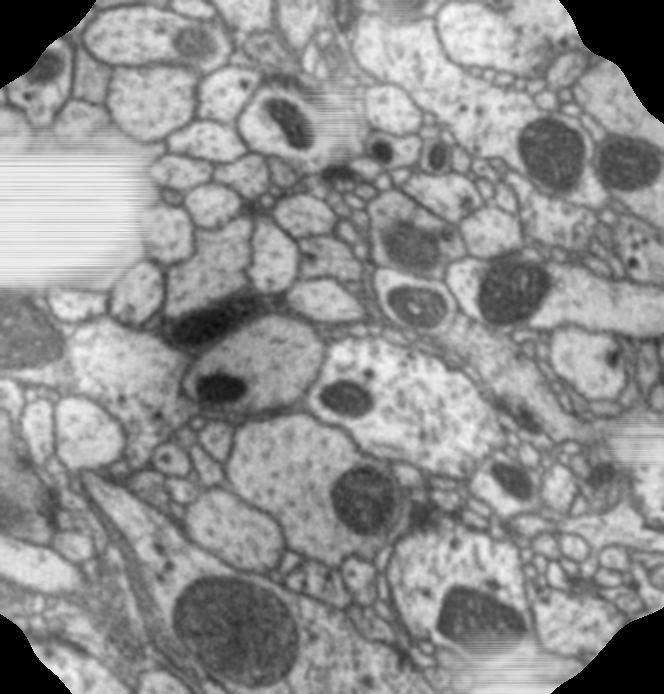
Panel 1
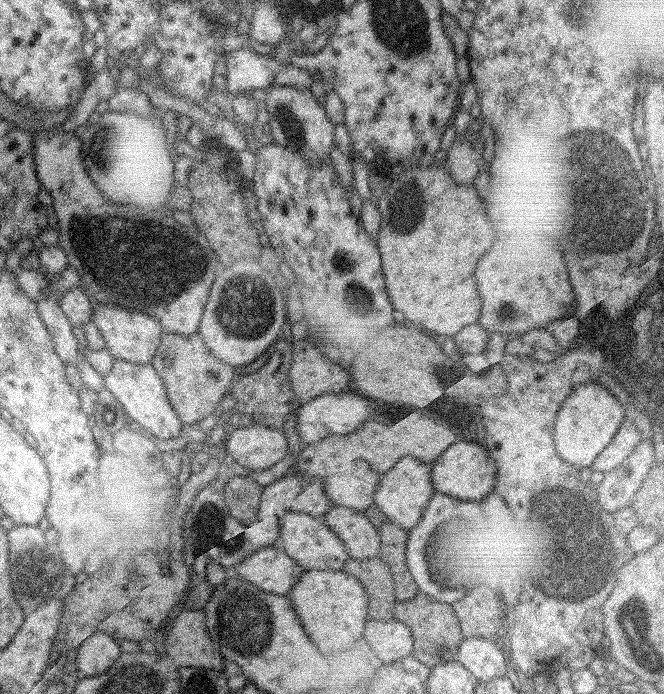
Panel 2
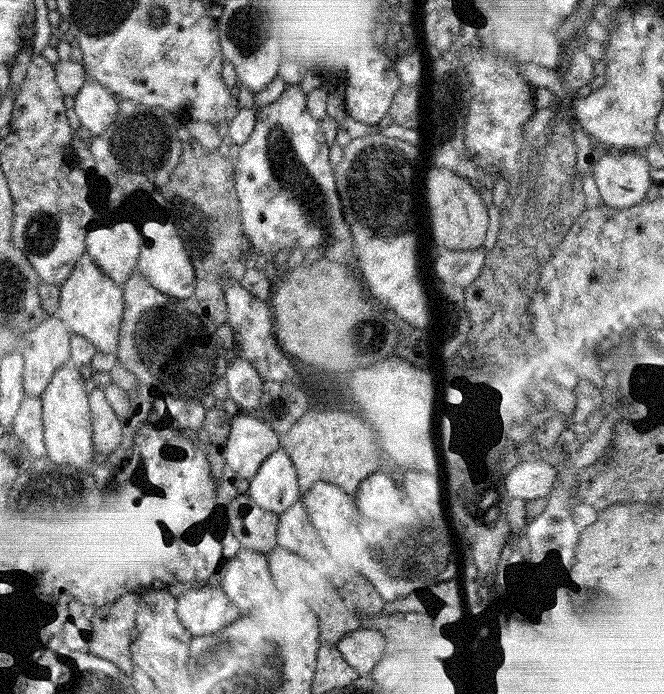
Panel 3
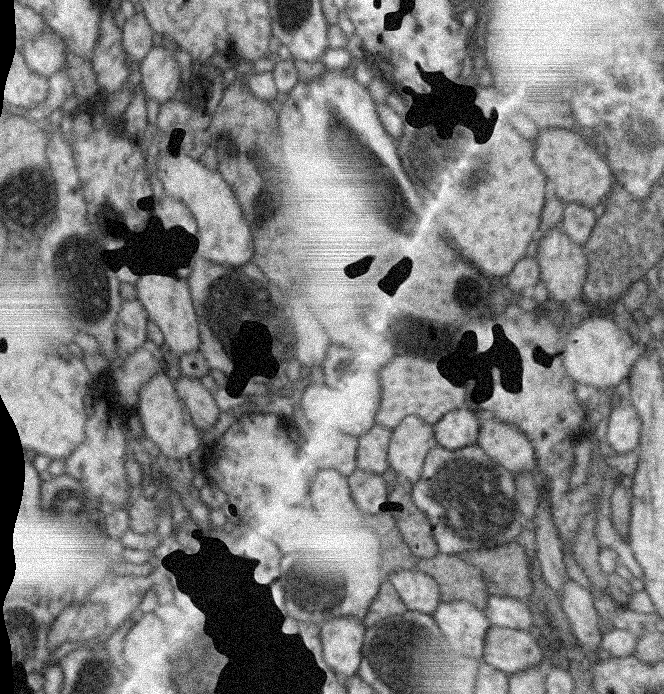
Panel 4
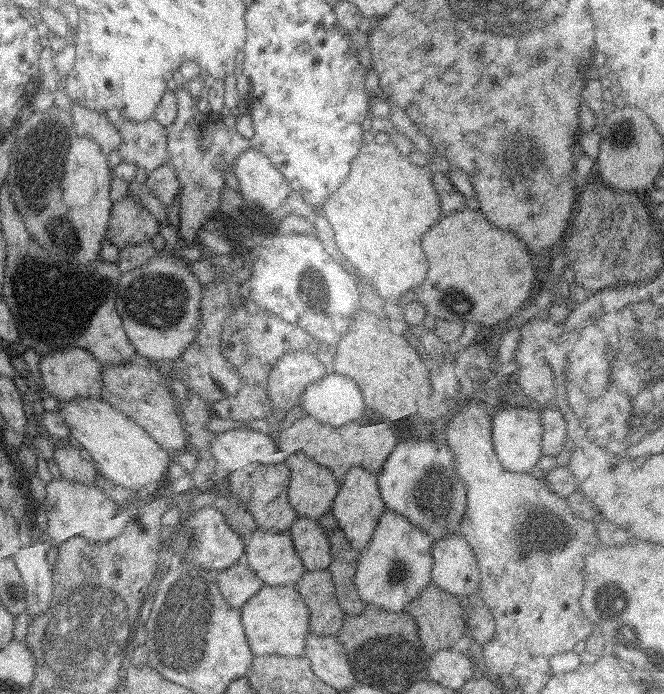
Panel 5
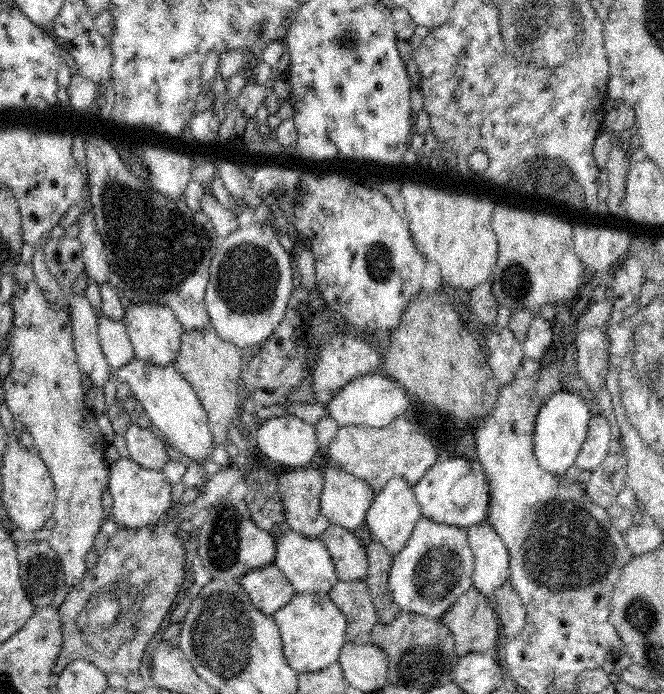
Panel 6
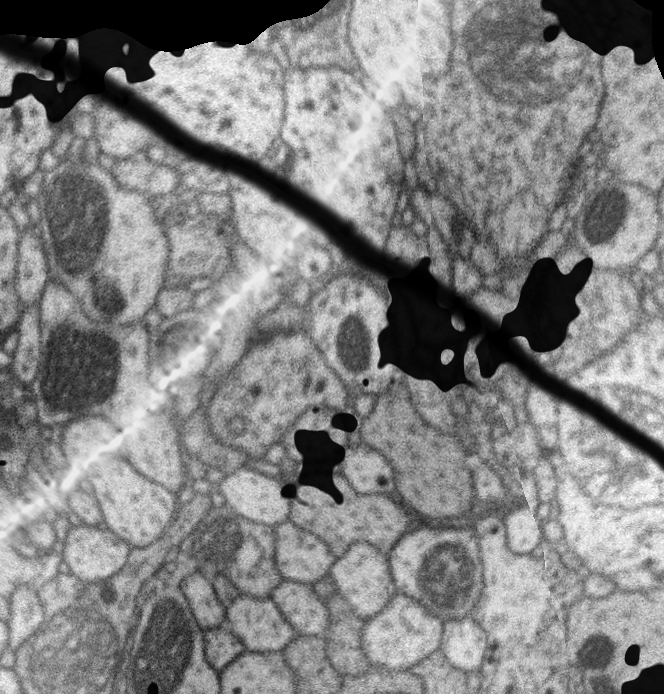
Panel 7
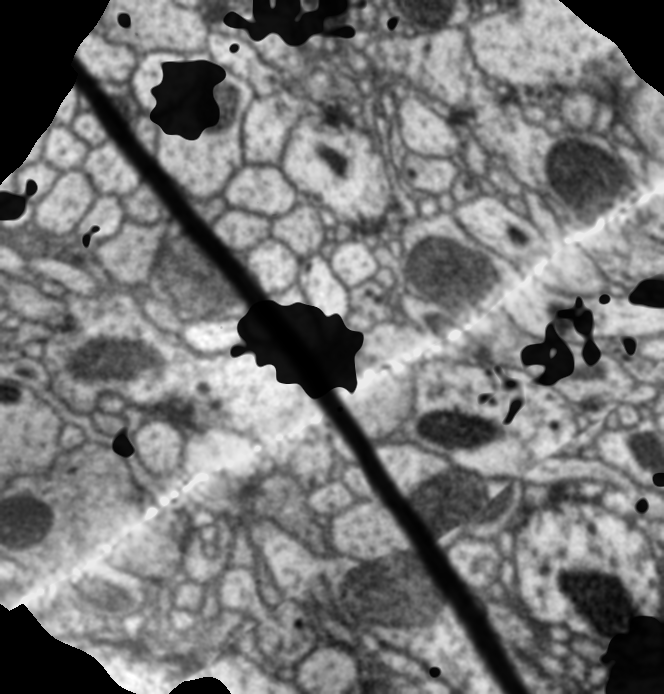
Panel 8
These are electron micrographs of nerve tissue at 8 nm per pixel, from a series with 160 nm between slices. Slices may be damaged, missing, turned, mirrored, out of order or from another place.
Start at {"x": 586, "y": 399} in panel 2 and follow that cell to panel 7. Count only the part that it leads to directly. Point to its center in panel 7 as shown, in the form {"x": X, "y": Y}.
{"x": 525, "y": 532}

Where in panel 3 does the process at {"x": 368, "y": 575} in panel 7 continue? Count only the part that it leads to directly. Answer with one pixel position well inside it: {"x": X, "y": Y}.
{"x": 333, "y": 514}

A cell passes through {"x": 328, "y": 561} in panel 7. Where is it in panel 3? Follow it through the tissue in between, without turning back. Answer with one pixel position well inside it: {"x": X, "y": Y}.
{"x": 297, "y": 533}

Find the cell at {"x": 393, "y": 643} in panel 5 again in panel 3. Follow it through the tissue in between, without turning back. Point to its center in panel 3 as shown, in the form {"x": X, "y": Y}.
{"x": 409, "y": 631}

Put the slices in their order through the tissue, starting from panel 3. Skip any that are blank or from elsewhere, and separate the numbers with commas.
3, 4, 8, 1, 2, 6, 5, 7

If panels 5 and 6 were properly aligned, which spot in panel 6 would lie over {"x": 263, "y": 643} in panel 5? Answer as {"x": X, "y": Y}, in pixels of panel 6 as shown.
{"x": 304, "y": 655}

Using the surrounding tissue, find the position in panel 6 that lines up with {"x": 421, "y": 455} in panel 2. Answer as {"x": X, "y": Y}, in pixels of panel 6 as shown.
{"x": 400, "y": 473}

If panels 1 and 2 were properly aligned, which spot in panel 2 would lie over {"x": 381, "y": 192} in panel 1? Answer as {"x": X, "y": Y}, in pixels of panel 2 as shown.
{"x": 175, "y": 424}

